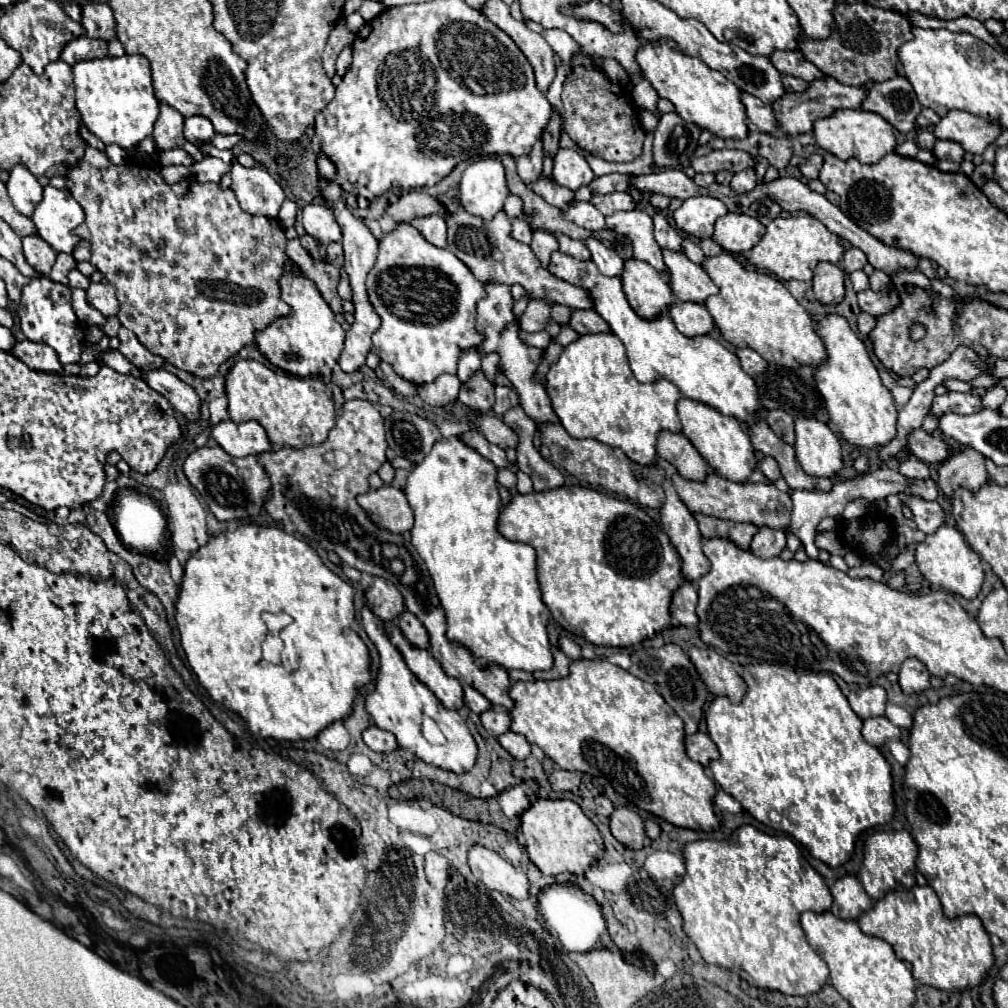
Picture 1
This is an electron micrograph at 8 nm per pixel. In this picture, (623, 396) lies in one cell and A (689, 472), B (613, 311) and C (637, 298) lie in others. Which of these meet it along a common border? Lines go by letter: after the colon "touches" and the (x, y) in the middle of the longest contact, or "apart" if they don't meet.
A: touches (657, 439)
B: touches (634, 374)
C: apart

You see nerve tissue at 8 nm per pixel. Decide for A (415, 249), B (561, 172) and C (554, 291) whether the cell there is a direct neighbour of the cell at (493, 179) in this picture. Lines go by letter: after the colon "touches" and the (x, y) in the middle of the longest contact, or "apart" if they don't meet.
A: apart
B: apart
C: touches (475, 215)

